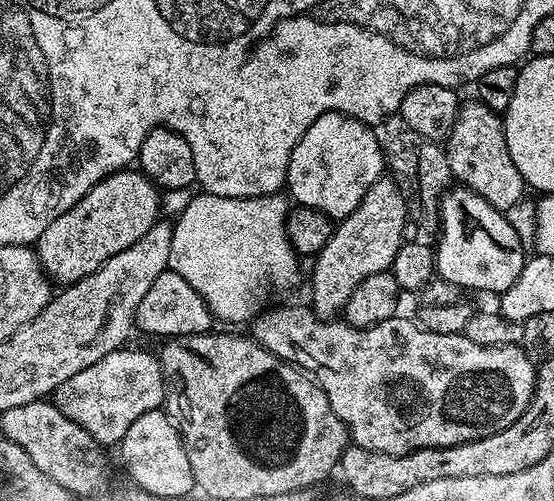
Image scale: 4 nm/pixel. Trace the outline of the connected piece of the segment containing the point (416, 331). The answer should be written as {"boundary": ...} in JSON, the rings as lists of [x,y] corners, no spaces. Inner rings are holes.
{"boundary":[[[283,306],[280,310],[273,311],[272,314],[262,314],[260,313],[254,319],[253,325],[250,327],[252,330],[249,330],[250,337],[283,361],[290,362],[309,372],[313,381],[325,392],[333,412],[347,426],[350,441],[366,450],[376,450],[382,454],[407,454],[411,450],[420,450],[426,446],[456,446],[462,442],[472,442],[478,438],[496,434],[503,430],[503,414],[507,414],[507,422],[513,424],[511,418],[517,421],[518,418],[515,417],[515,414],[521,417],[535,391],[537,366],[536,363],[531,362],[520,345],[482,346],[481,344],[473,344],[473,340],[466,338],[463,333],[441,336],[437,332],[424,330],[412,319],[411,323],[409,319],[401,318],[401,316],[394,316],[375,326],[359,329],[344,320],[324,320],[316,315],[314,309],[307,307],[306,310],[303,306]],[[475,378],[523,378],[523,382],[519,382],[519,386],[499,386],[499,382],[479,382],[479,386],[475,386]]]}

